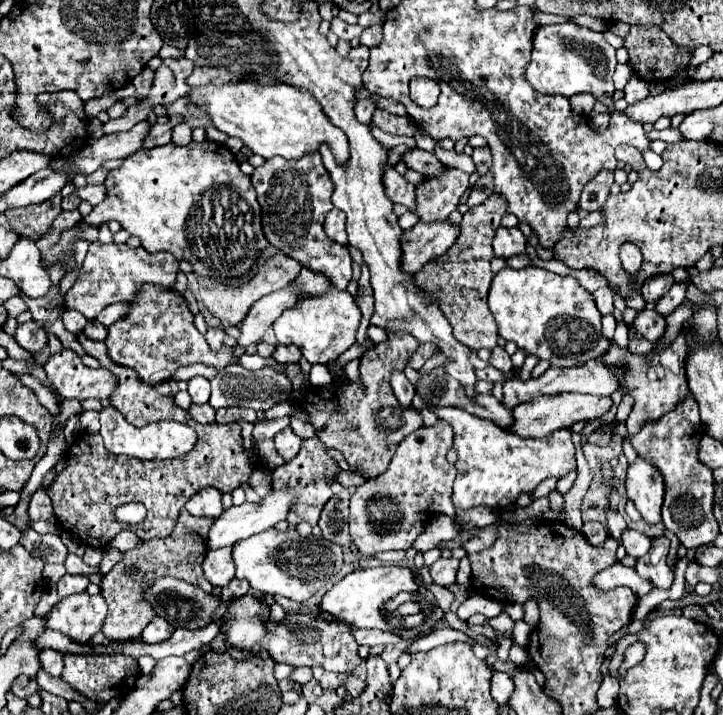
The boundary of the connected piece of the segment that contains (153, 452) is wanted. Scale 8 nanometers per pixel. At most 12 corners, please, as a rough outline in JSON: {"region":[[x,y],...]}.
{"region":[[100,412],[108,452],[166,460],[190,452],[196,432],[162,420],[134,428]]}

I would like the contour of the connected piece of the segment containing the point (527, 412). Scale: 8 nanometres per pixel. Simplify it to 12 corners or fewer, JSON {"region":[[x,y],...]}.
{"region":[[540,396],[512,410],[510,432],[542,438],[580,420],[602,418],[612,396]]}

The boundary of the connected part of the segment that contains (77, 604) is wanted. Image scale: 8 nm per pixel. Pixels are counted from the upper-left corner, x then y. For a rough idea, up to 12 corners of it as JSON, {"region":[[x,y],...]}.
{"region":[[88,592],[62,598],[48,628],[84,644],[102,630],[104,598]]}

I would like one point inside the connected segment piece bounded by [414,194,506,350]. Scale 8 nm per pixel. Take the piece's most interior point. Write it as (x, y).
(459, 280)

